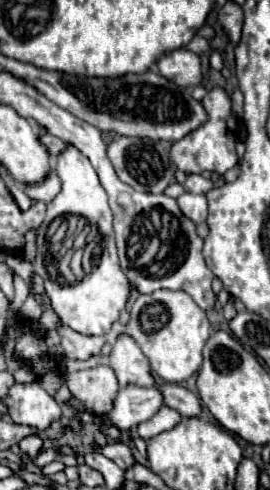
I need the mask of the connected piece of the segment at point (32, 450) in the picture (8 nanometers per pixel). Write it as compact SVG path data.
M31 434L31 436L25 436L21 442L19 442L19 448L25 456L29 458L35 458L39 452L41 452L41 446L43 446L43 440L37 436L37 434Z

